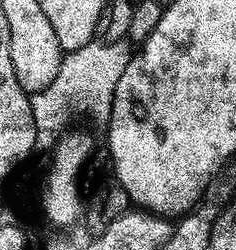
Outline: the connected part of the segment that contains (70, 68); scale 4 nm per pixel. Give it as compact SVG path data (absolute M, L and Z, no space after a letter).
M128 39L111 43L94 40L66 53L53 82L30 95L30 109L33 111L36 131L42 135L60 133L63 128L61 120L68 116L69 108L73 106L89 112L101 124L106 123L112 112L113 94L117 92L117 84L134 53L132 43Z

